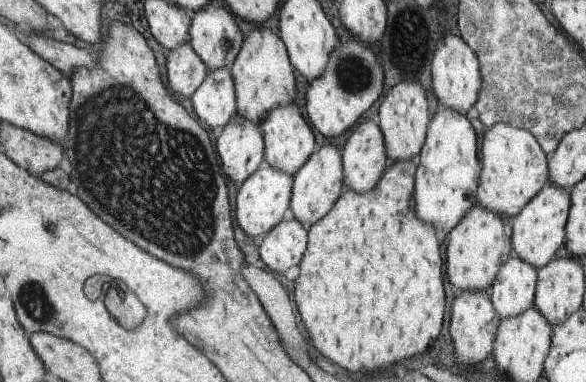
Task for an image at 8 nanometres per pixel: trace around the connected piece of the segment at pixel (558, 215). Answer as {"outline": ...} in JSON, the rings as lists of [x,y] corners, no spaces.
{"outline":[[[545,185],[544,188],[534,196],[525,209],[514,216],[514,233],[511,240],[514,244],[515,255],[529,262],[535,268],[544,267],[554,259],[560,245],[565,243],[565,227],[570,211],[569,191],[555,186]]]}

